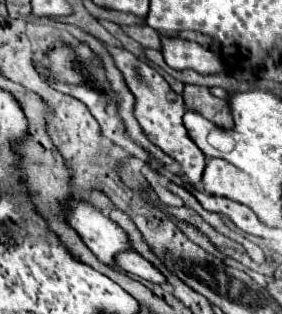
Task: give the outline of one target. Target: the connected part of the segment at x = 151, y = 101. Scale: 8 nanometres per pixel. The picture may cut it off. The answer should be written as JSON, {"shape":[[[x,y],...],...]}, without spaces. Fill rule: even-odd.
{"shape":[[[106,45],[106,49],[108,49],[108,53],[112,55],[112,59],[114,59],[118,71],[122,73],[126,87],[130,89],[130,93],[132,93],[134,99],[136,99],[136,101],[134,101],[134,117],[136,117],[136,121],[140,123],[144,135],[146,135],[154,145],[158,145],[158,131],[166,131],[166,129],[174,131],[176,127],[172,125],[172,121],[182,121],[182,117],[184,117],[184,113],[186,113],[184,99],[170,89],[170,85],[164,81],[164,77],[160,77],[160,75],[158,75],[152,67],[148,67],[144,61],[136,59],[130,51],[126,51],[126,49],[122,49],[122,47],[114,47],[114,45]]]}

